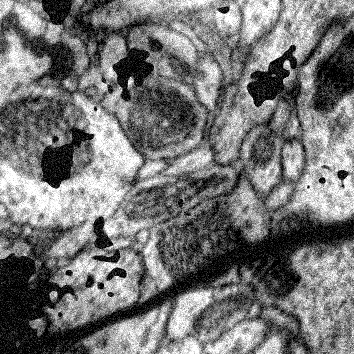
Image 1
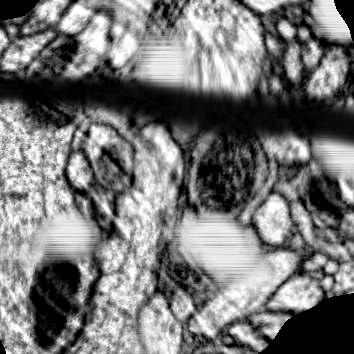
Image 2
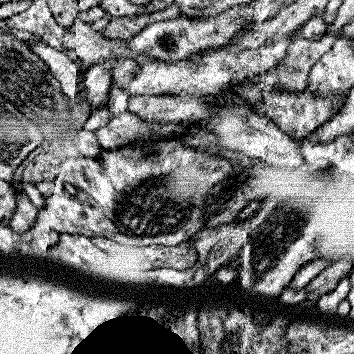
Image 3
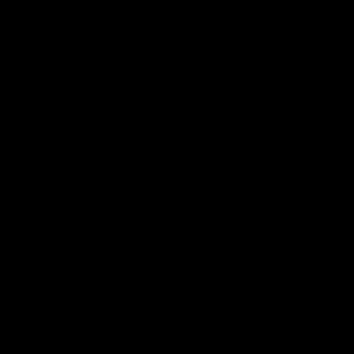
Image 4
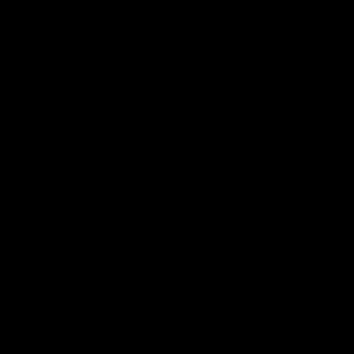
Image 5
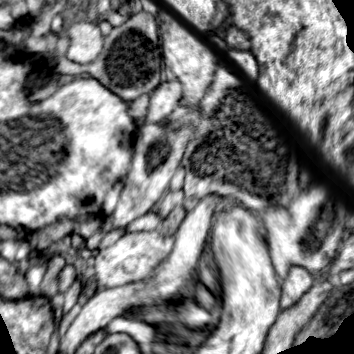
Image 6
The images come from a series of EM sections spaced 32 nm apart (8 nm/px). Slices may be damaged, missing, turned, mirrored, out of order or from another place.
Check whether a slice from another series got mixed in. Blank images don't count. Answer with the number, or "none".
3

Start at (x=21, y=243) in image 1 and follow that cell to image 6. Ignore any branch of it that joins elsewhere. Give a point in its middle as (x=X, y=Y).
(x=36, y=274)

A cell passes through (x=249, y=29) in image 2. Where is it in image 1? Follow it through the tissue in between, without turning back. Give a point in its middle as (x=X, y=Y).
(x=85, y=294)

